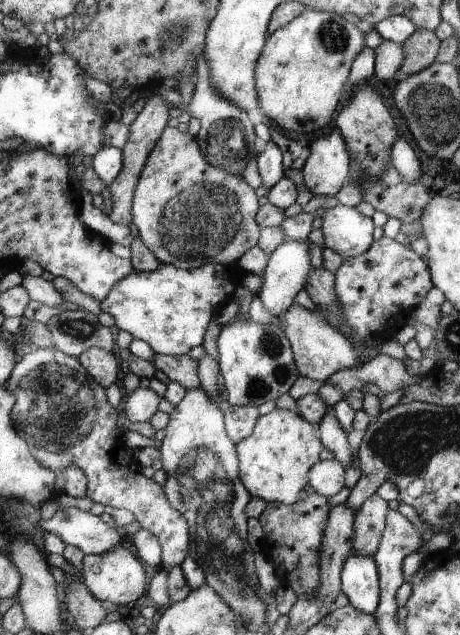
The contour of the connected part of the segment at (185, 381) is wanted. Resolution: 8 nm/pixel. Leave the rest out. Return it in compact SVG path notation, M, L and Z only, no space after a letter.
M156 353L152 364L156 370L165 373L170 381L181 384L186 390L200 388L197 360L193 360L191 356Z

